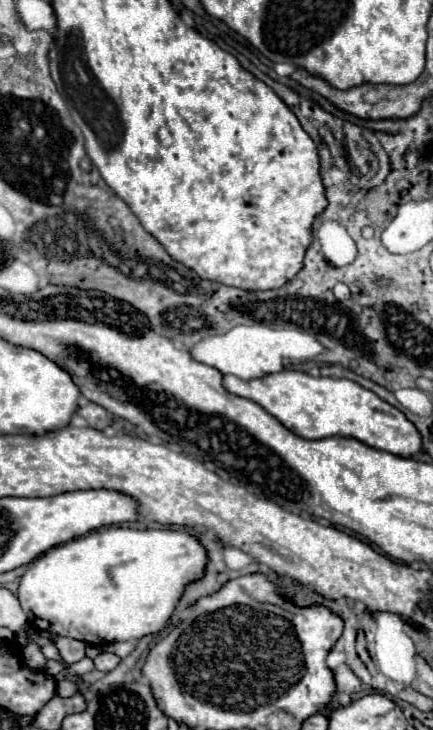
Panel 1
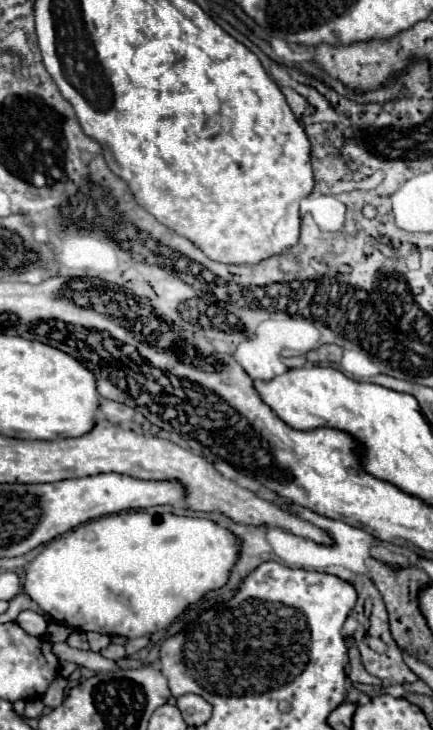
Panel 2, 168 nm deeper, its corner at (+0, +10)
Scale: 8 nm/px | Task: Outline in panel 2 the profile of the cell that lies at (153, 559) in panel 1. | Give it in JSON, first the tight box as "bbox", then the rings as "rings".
{"bbox":[27,510,241,638],"rings":[[[133,510],[133,512],[119,512],[119,514],[111,514],[111,516],[103,516],[97,520],[89,520],[81,526],[77,526],[71,532],[65,532],[63,536],[51,540],[49,544],[43,546],[43,550],[39,552],[39,556],[29,564],[27,568],[27,594],[59,624],[69,624],[75,630],[81,632],[99,632],[99,634],[107,634],[107,636],[127,636],[127,638],[139,638],[139,636],[147,636],[153,634],[157,630],[165,630],[169,628],[175,618],[191,604],[199,602],[209,590],[217,590],[223,588],[229,580],[229,574],[235,566],[235,562],[239,560],[239,550],[241,550],[241,540],[231,532],[221,528],[219,524],[215,524],[213,520],[207,518],[191,518],[191,516],[175,516],[175,514],[149,514],[143,510]]]}

